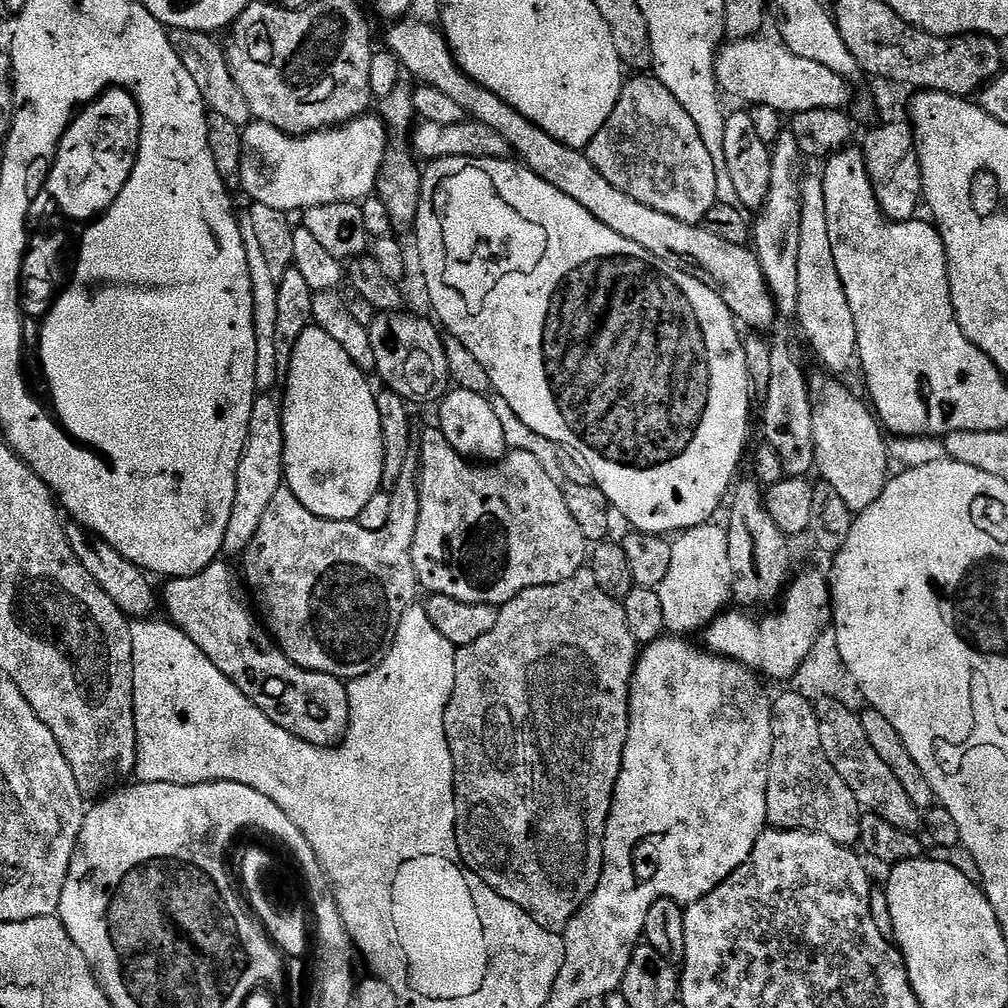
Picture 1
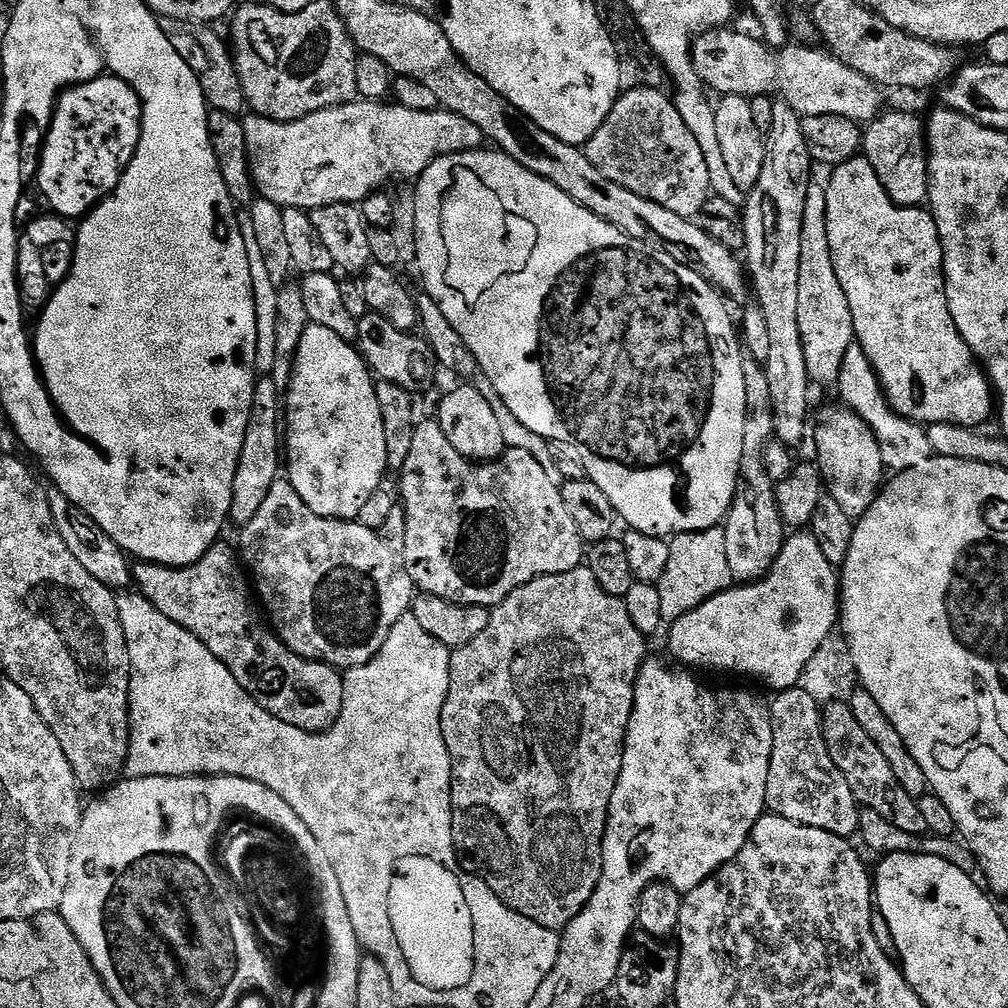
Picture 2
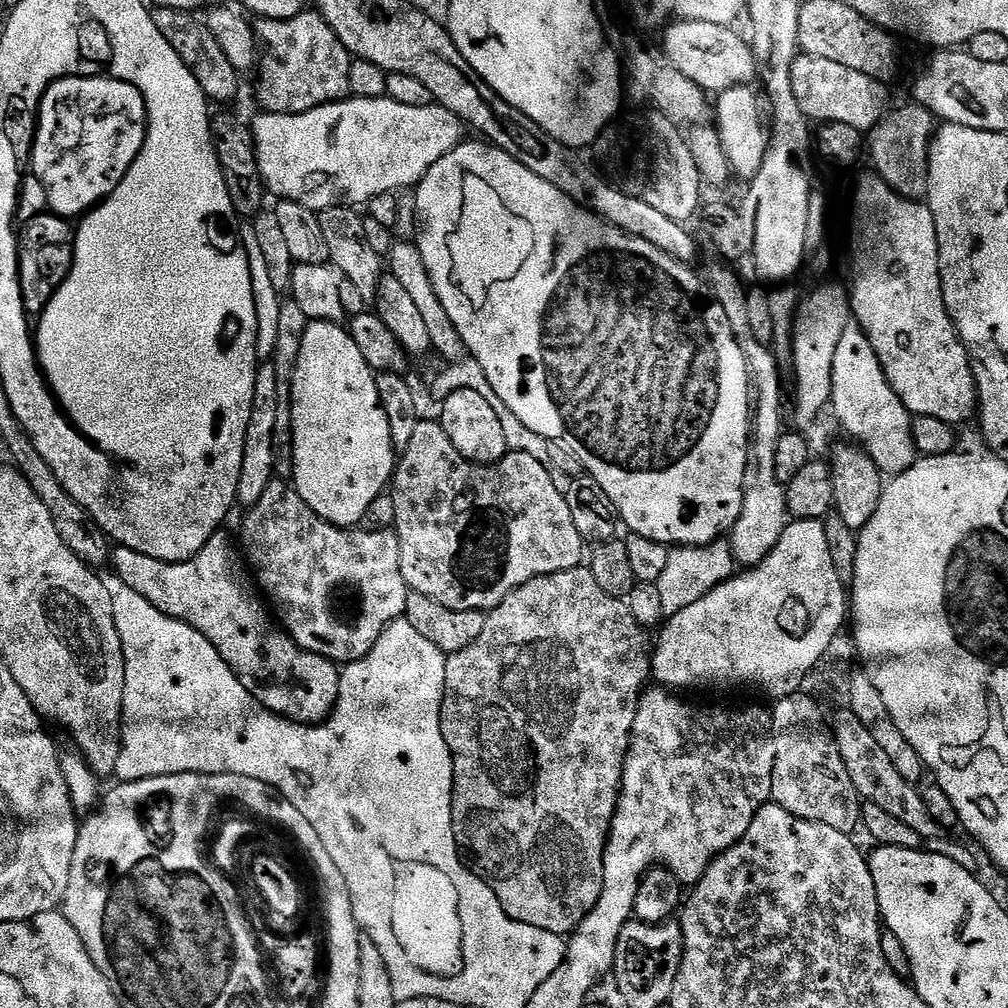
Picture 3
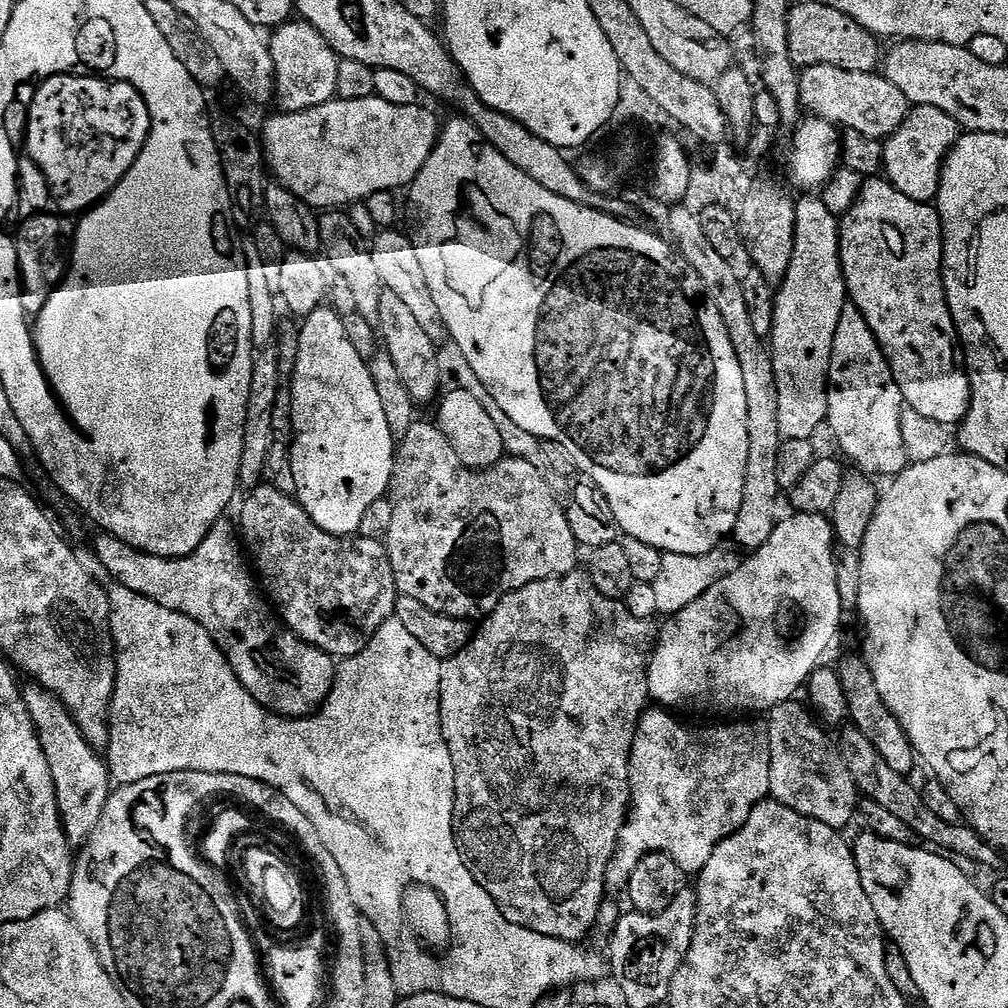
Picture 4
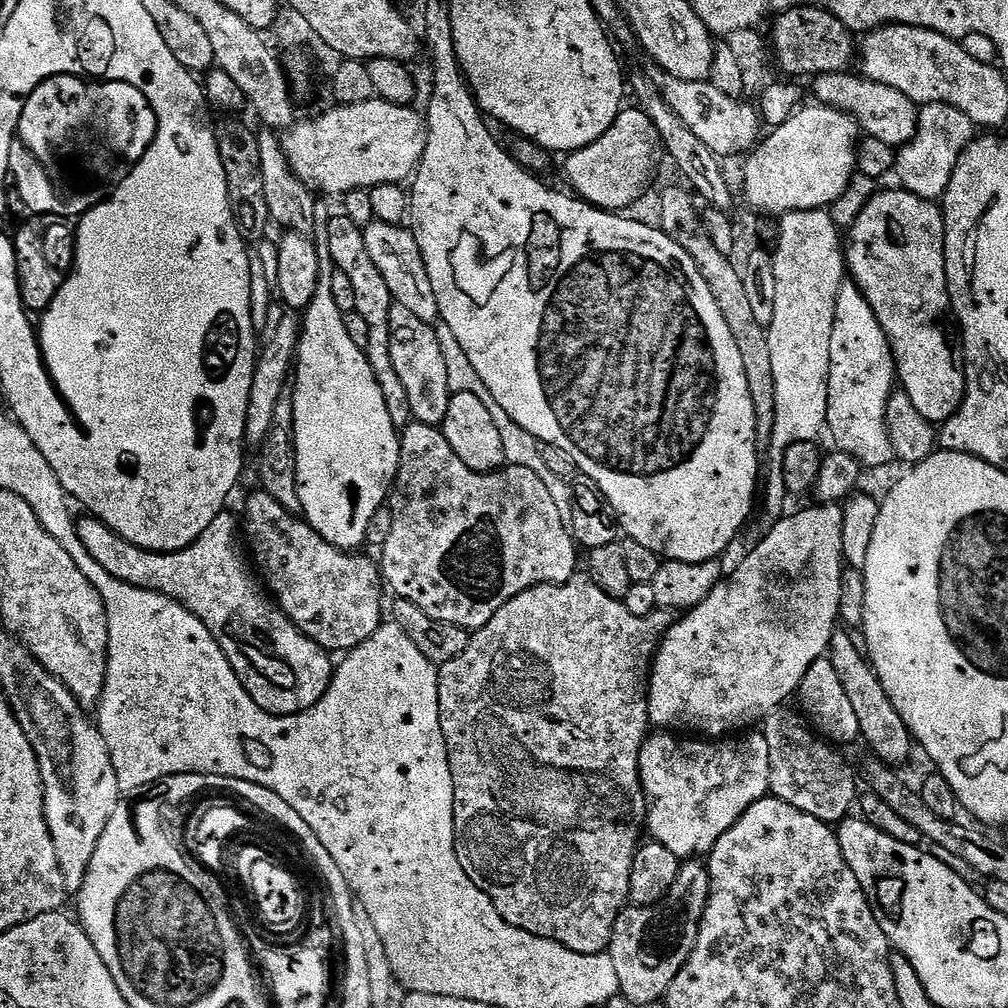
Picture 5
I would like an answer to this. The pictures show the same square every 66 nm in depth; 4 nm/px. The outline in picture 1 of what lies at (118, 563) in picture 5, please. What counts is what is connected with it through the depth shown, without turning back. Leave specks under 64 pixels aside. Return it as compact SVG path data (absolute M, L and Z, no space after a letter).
M217 562L206 566L193 576L177 576L169 579L168 584L162 588L162 608L165 608L167 619L181 628L194 646L246 694L282 730L294 734L300 740L310 742L314 746L330 748L340 743L348 734L348 719L350 718L350 702L348 701L348 690L345 681L339 680L337 676L322 674L314 670L306 670L293 664L286 658L286 654L276 645L275 640L266 631L263 623L258 619L257 613L248 609L248 604L236 593L236 576L232 568L223 562Z

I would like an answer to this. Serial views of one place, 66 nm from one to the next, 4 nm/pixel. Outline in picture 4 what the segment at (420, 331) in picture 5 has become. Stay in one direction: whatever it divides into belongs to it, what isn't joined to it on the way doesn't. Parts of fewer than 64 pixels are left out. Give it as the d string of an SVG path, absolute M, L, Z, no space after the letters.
M385 291L380 307L378 332L382 337L383 347L384 344L388 347L385 348L386 354L392 359L394 366L398 366L398 374L402 374L402 378L406 382L406 390L410 390L412 399L420 406L424 406L427 400L434 399L433 401L435 401L442 392L440 379L442 356L436 353L439 352L438 345L430 338L430 334L426 334L426 330L422 330L418 318L414 318L410 306L406 306L406 302L402 302L402 298L398 298L398 294Z

